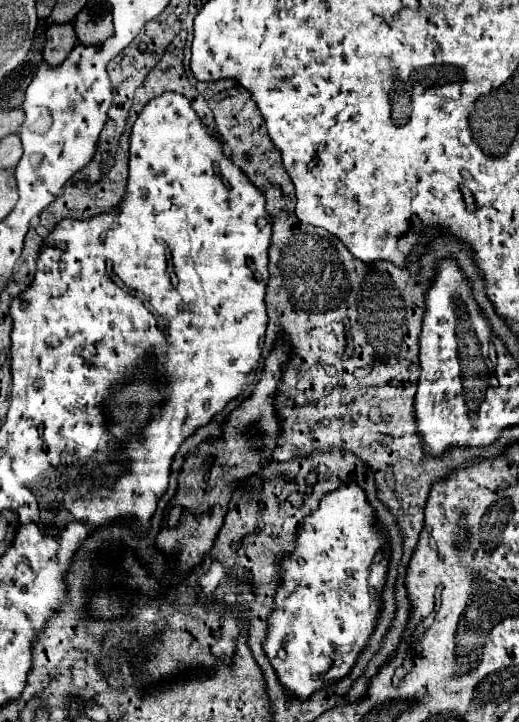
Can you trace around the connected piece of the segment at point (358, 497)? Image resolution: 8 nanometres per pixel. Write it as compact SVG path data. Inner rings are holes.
M350 482L350 484L342 484L342 488L330 492L330 496L324 496L322 498L322 504L318 510L314 510L310 516L306 516L304 524L302 524L302 530L298 532L298 540L296 540L296 550L292 552L292 558L284 560L282 564L282 586L278 588L276 592L276 608L274 608L274 614L270 616L270 630L268 630L268 640L264 642L264 650L272 662L272 666L276 668L278 672L278 678L280 682L286 686L286 690L290 690L292 694L296 694L298 698L308 698L314 690L320 690L324 688L328 682L334 682L342 676L346 676L352 668L352 664L356 662L356 656L362 652L372 628L374 628L374 622L376 622L376 614L378 614L378 606L380 606L380 592L382 592L382 586L386 582L386 568L388 568L388 552L382 552L386 540L382 534L376 532L374 528L374 514L372 514L372 508L368 506L366 502L366 496L364 496L364 490L356 484L356 482Z

